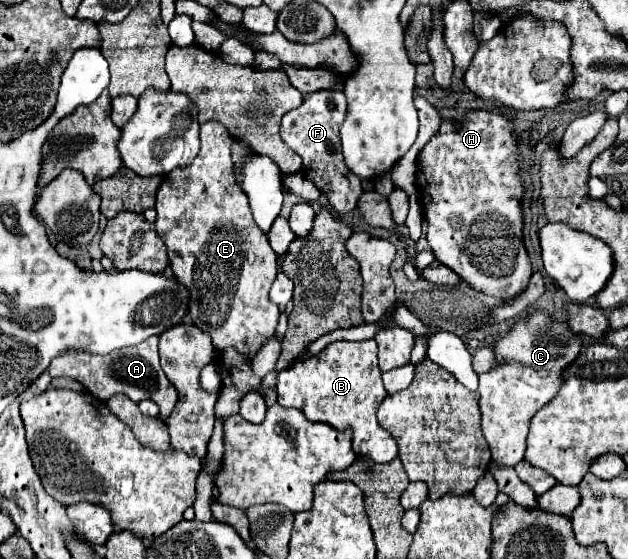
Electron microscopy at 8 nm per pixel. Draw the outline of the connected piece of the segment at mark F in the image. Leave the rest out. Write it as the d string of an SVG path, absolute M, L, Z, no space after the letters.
M325 89L325 91L305 95L303 105L293 109L291 113L285 113L285 119L281 121L281 139L289 143L297 155L301 155L305 177L313 181L321 193L327 195L329 205L335 209L339 217L349 215L357 207L357 201L363 193L361 179L349 173L341 157L339 129L345 119L345 107L347 107L347 101L341 91Z

